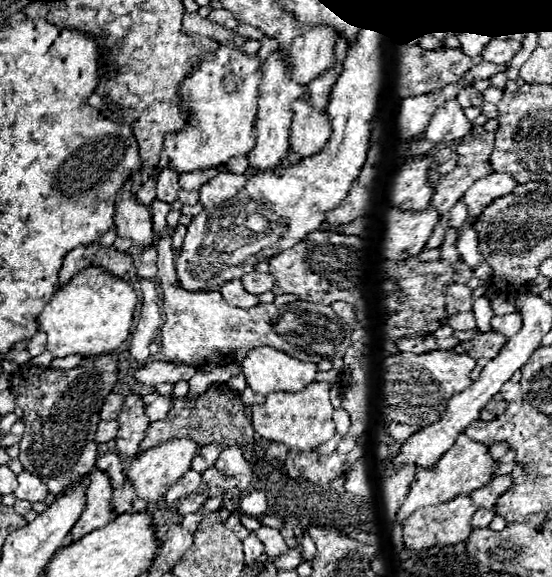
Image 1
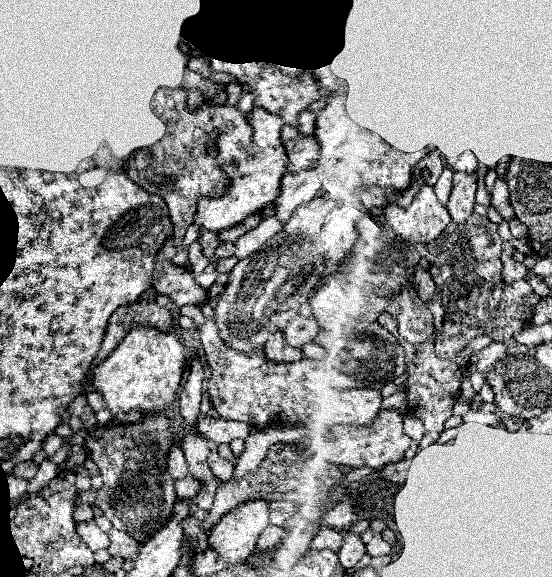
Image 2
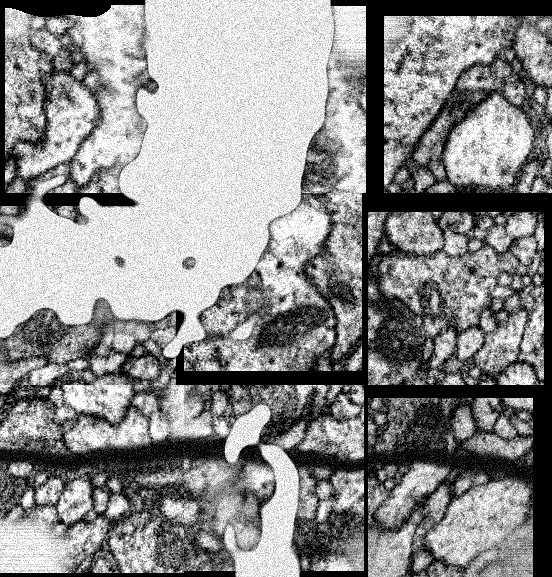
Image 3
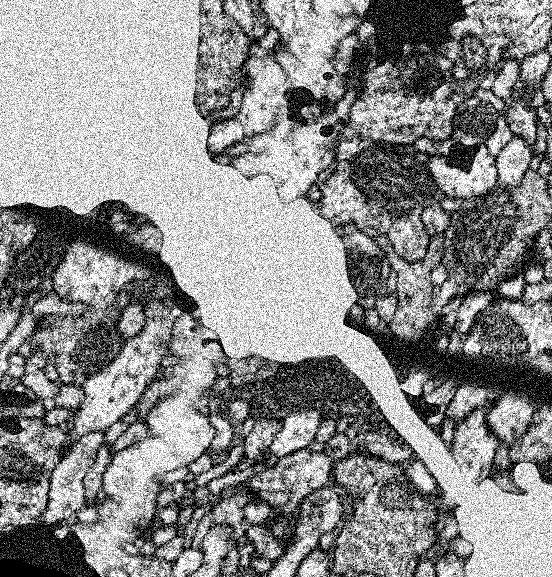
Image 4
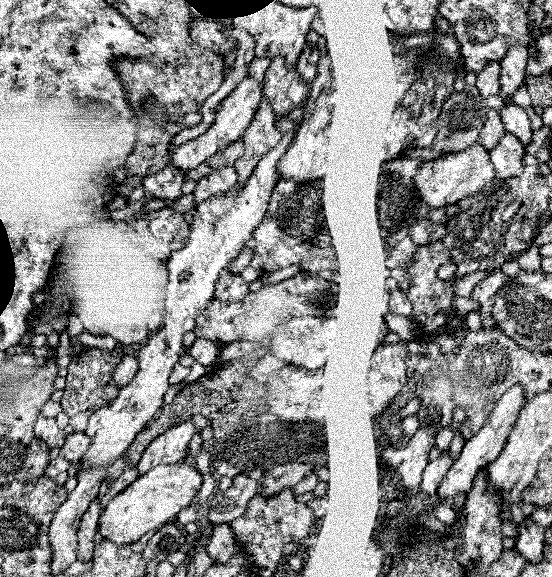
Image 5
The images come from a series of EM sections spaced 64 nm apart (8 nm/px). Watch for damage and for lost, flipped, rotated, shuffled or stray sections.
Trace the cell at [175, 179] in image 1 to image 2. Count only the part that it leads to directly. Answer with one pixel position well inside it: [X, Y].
[209, 239]

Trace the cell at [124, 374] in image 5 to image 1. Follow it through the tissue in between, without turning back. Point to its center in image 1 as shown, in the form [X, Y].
[111, 409]

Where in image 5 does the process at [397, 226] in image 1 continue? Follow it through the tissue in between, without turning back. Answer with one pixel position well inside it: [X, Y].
[508, 155]

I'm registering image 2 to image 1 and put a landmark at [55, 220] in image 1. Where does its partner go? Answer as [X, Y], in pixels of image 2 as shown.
[104, 279]

